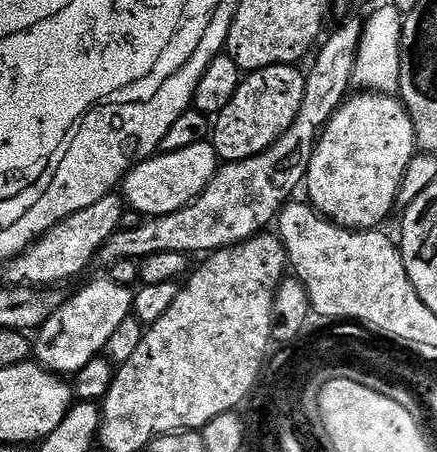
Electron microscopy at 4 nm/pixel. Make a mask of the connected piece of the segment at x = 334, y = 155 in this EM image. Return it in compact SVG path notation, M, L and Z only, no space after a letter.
M358 92L358 95L347 97L345 102L335 111L329 122L321 131L320 137L317 139L317 146L314 149L311 166L307 170L307 176L304 183L304 190L310 193L308 197L309 205L313 206L319 214L323 214L330 221L336 223L337 226L344 226L348 230L373 230L381 227L382 221L393 212L394 206L398 202L398 193L402 187L404 180L404 172L408 168L408 164L414 159L416 153L416 139L414 136L414 121L410 118L410 111L397 97L389 94L376 94L373 92Z

